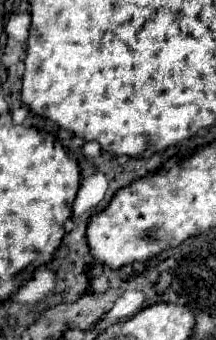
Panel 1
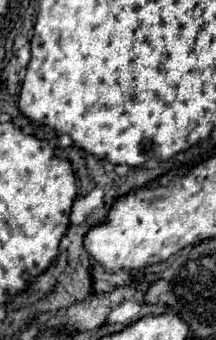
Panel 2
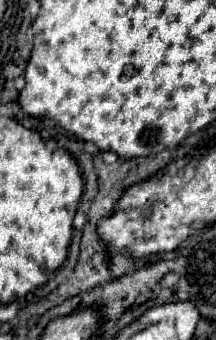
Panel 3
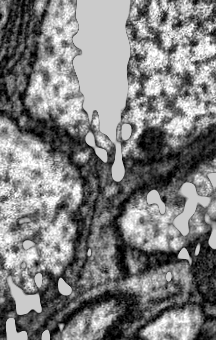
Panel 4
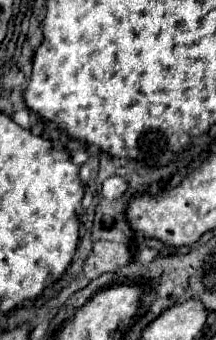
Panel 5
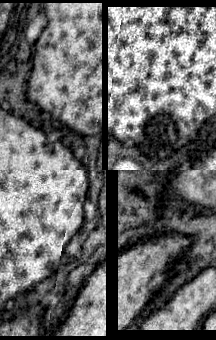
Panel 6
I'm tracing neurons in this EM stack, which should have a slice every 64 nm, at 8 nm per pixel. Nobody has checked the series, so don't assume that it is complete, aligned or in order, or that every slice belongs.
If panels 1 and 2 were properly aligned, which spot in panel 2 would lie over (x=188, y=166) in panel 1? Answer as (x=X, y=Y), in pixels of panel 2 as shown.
(x=185, y=178)

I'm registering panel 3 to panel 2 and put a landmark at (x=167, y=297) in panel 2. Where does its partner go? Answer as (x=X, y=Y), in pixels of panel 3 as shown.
(x=175, y=285)

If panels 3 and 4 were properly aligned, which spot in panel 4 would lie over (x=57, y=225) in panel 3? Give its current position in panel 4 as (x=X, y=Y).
(x=59, y=228)

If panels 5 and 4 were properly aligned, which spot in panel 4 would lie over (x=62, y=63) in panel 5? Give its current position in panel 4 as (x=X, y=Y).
(x=64, y=66)

